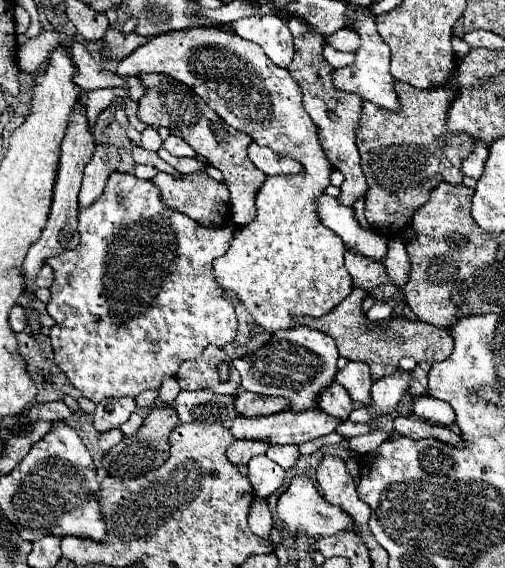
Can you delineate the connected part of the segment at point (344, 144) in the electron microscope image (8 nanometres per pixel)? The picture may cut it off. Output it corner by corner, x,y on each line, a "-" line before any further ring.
292,17
288,21
288,27
294,35
294,59
288,67
290,75
298,81
300,89
302,89
302,99
304,99
304,109
308,111
308,115
312,117
316,129
318,129
318,137
322,143
322,149
328,157
328,161
332,163
334,169
338,169
344,175
344,183
342,183
342,193
338,197
340,205
346,207
354,207
354,203
358,199
364,199
368,185
360,167
360,153
356,147
356,129
360,123
360,113
362,113
362,103
364,99
360,95
352,95
348,91
340,91
334,87
334,67
322,57
322,49
326,45
326,39
314,31
304,19
296,19

